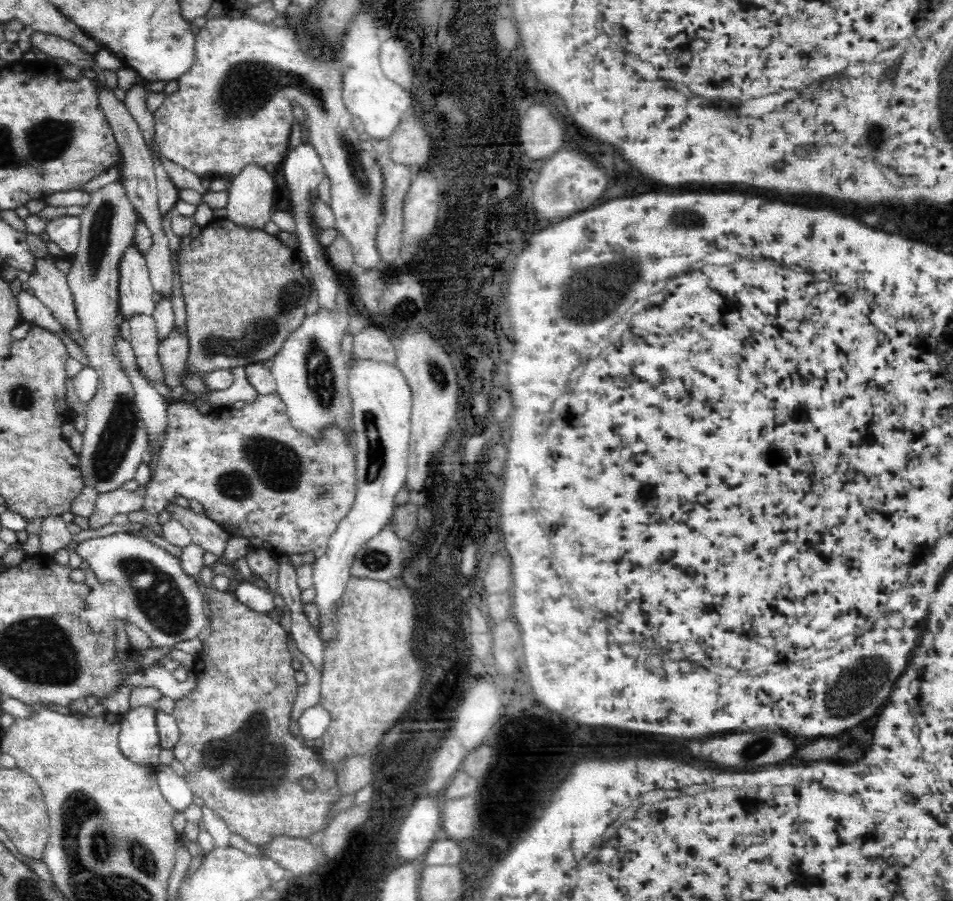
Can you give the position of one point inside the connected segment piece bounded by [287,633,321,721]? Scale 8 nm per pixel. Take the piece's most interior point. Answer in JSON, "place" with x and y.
{"place":[309,694]}

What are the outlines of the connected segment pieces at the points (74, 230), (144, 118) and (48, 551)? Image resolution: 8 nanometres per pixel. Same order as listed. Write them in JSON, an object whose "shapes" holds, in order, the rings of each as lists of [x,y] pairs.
{"shapes":[[[[62,216],[53,219],[45,226],[49,240],[62,249],[62,254],[75,254],[81,237],[79,216]]],[[[142,81],[133,85],[131,90],[126,91],[125,108],[130,112],[138,123],[143,138],[149,146],[156,140],[156,126],[154,126],[153,113],[148,111],[146,105],[147,90],[142,87]]],[[[62,515],[44,517],[40,524],[40,553],[52,556],[56,550],[68,549],[72,545],[72,535],[66,527]]]]}

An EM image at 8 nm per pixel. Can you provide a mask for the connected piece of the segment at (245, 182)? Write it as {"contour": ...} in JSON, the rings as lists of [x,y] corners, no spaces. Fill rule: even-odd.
{"contour":[[[258,165],[242,167],[240,174],[233,177],[228,190],[225,210],[227,219],[242,227],[262,230],[272,217],[274,205],[274,180]]]}

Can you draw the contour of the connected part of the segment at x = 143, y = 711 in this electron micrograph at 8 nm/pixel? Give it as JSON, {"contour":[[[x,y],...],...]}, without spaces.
{"contour":[[[156,703],[131,709],[121,717],[118,742],[122,754],[134,763],[157,767],[161,750]]]}

